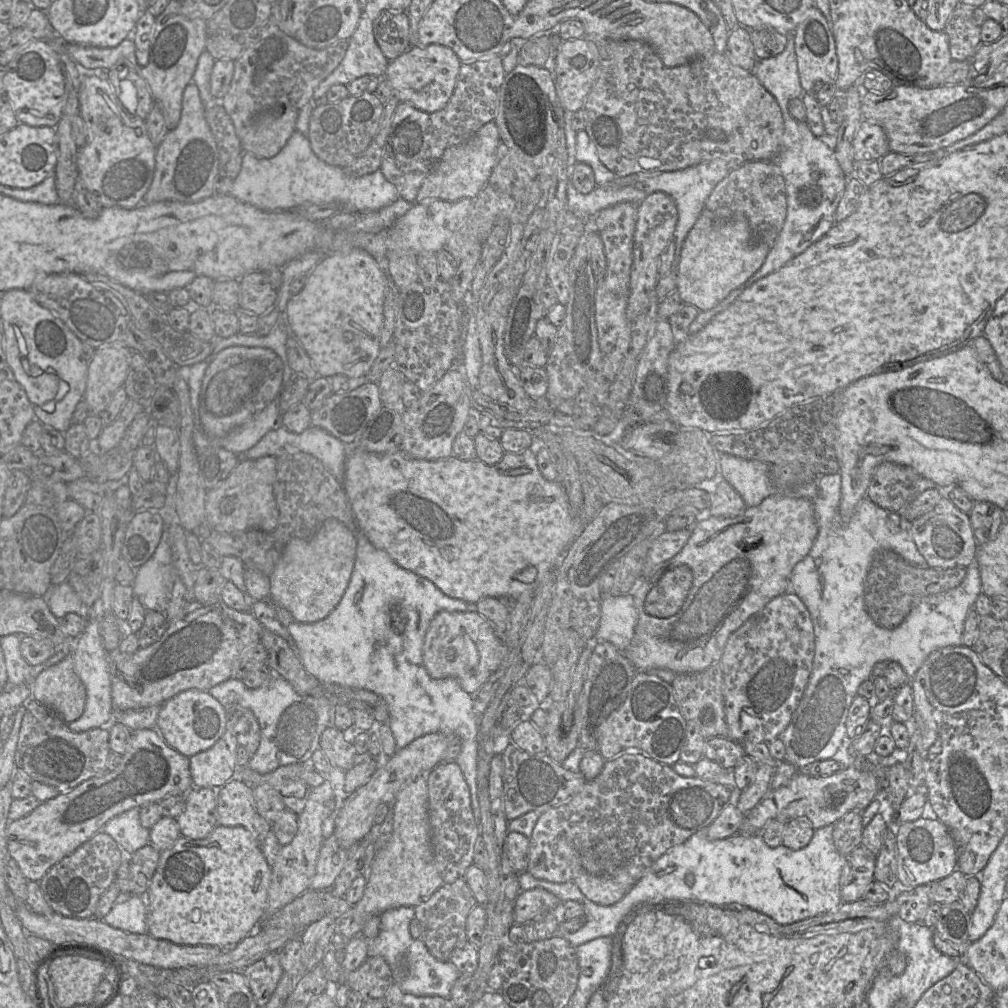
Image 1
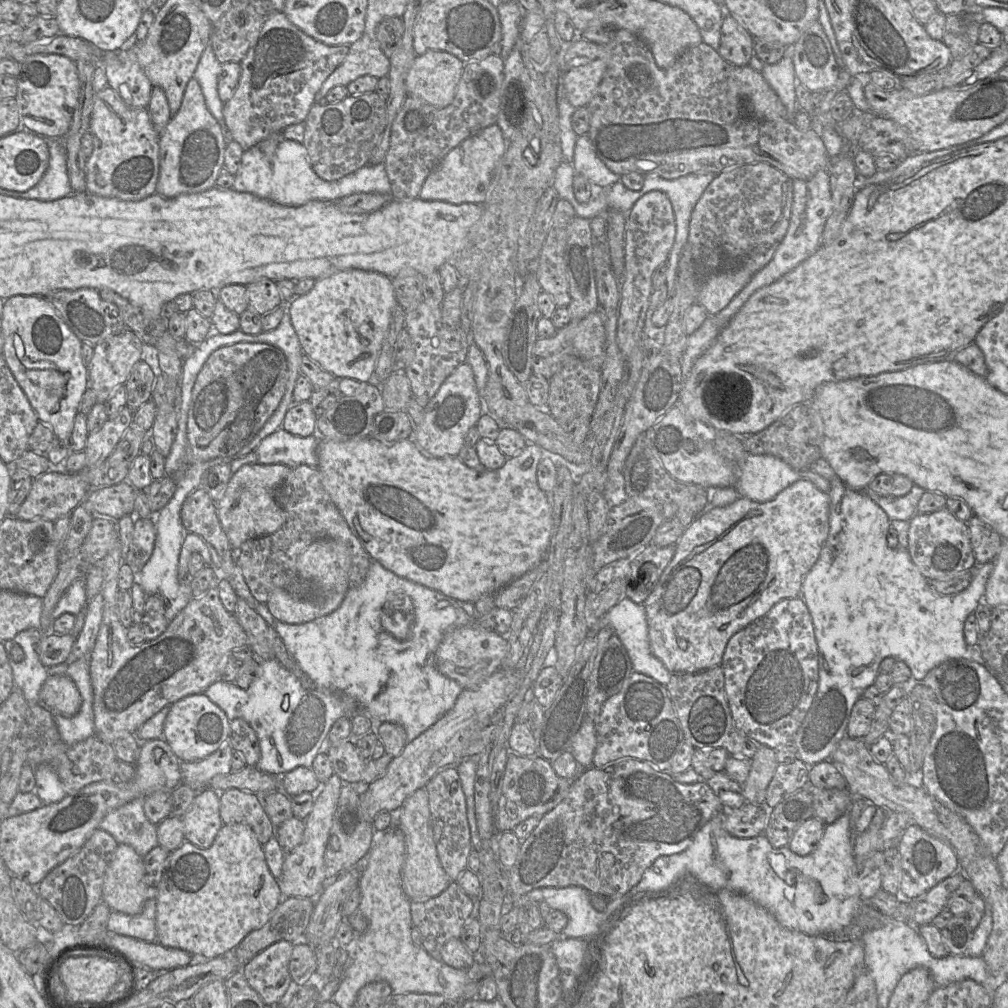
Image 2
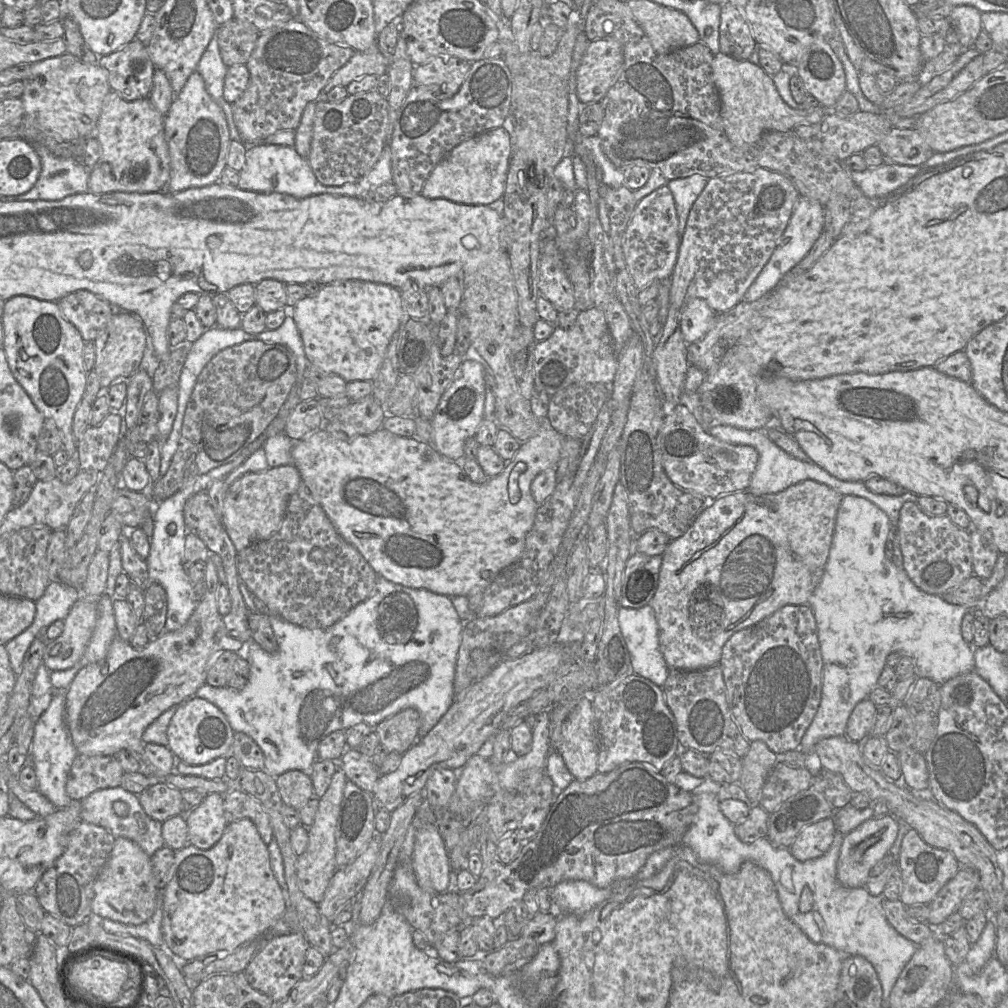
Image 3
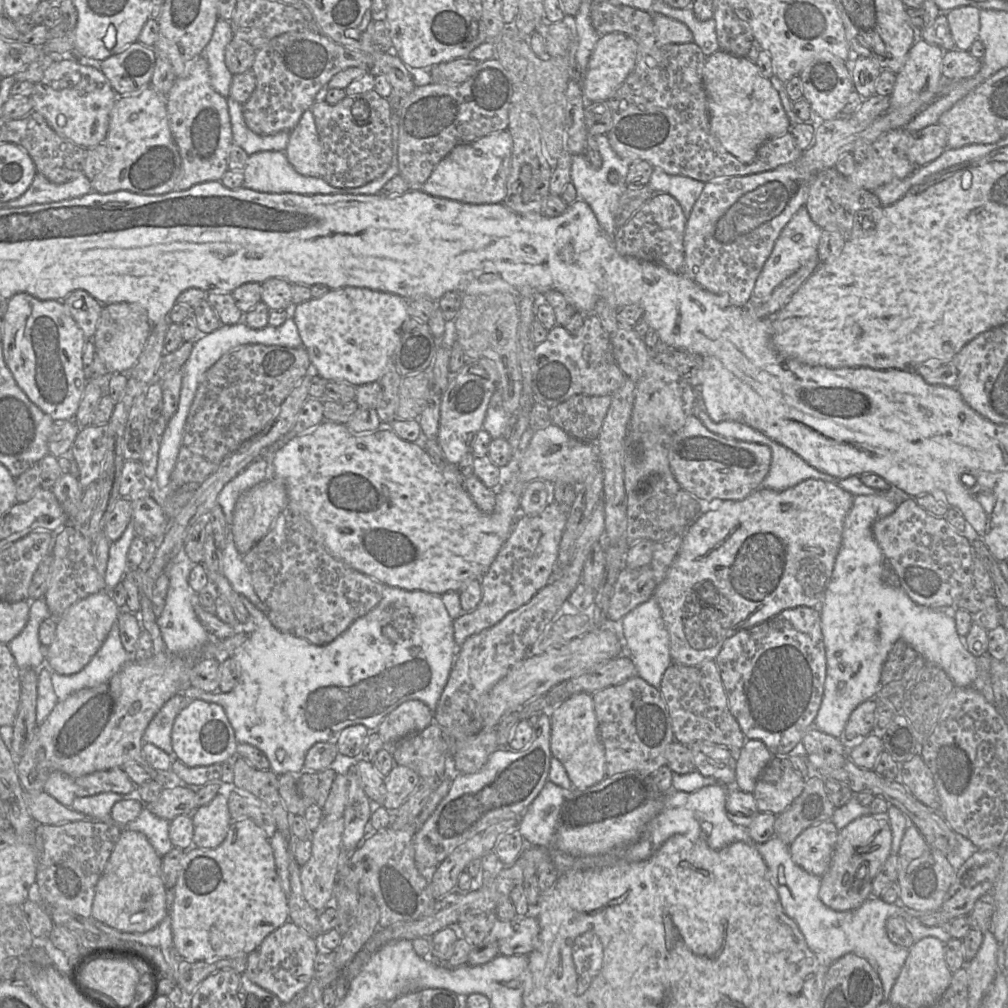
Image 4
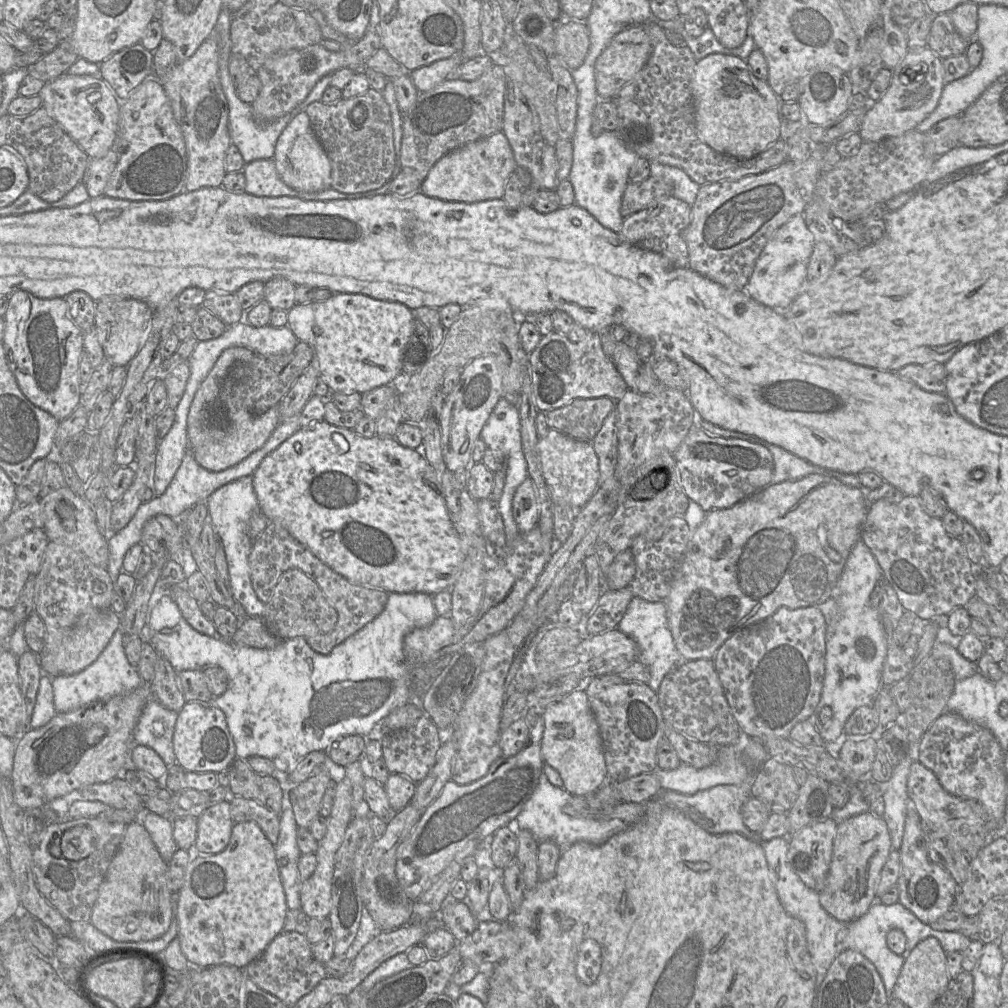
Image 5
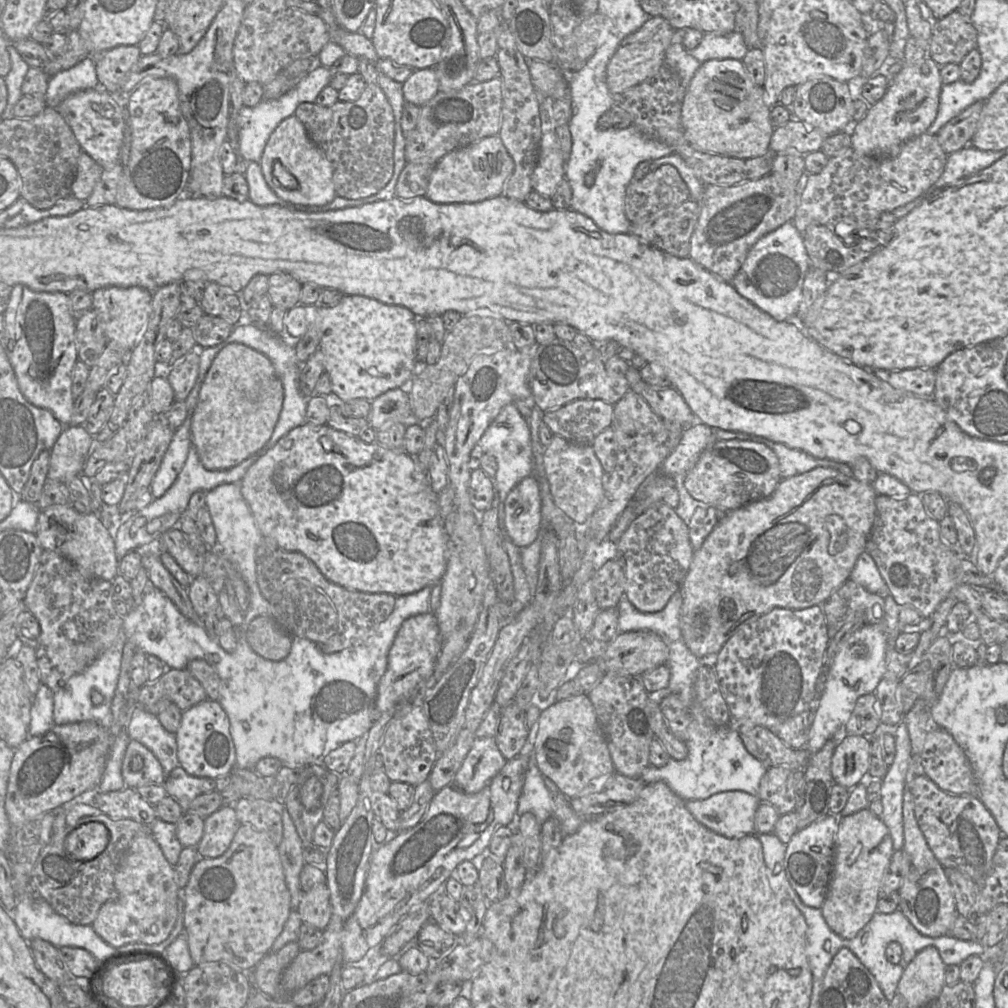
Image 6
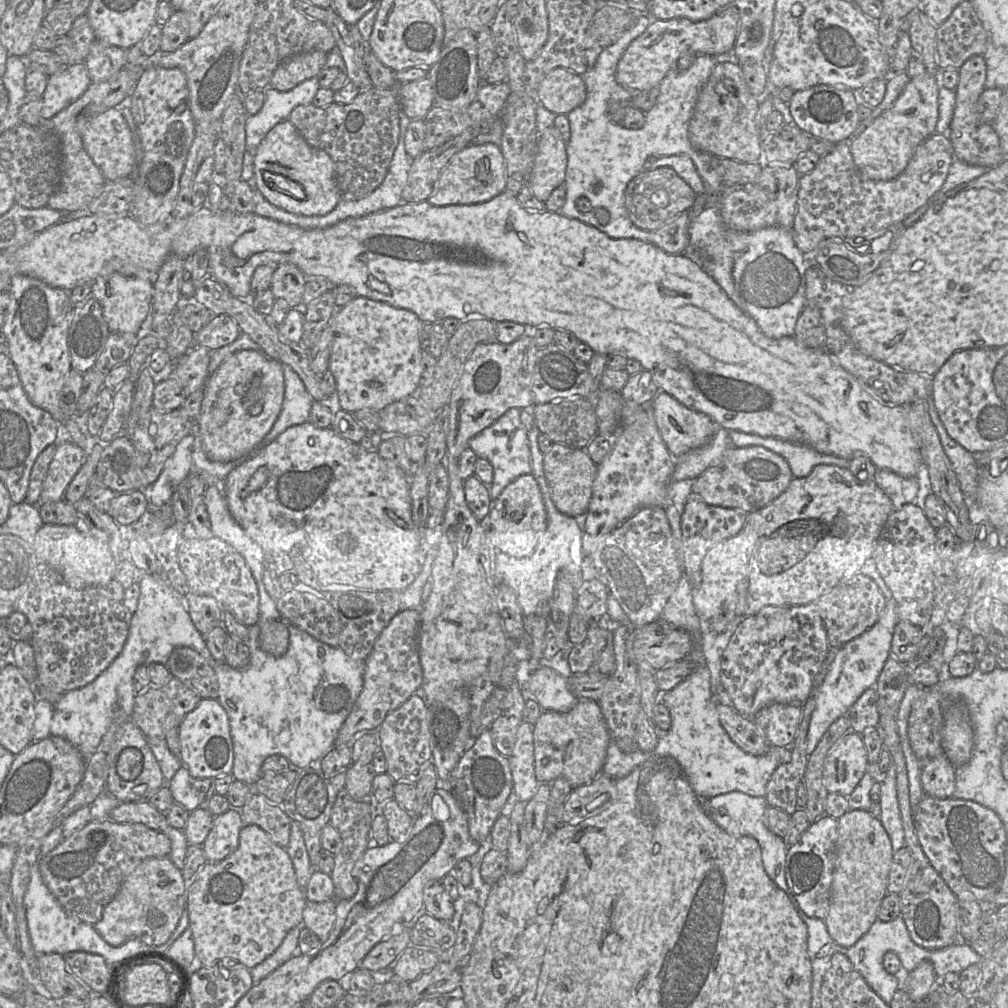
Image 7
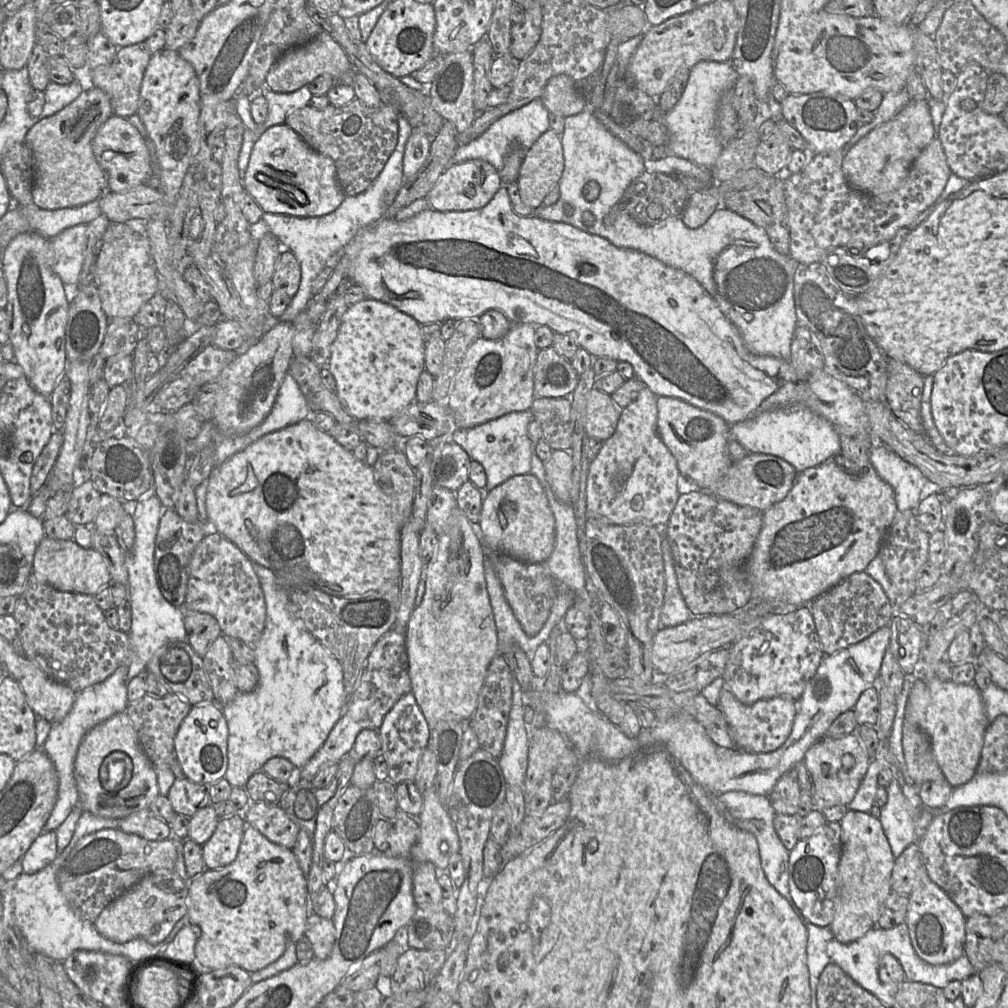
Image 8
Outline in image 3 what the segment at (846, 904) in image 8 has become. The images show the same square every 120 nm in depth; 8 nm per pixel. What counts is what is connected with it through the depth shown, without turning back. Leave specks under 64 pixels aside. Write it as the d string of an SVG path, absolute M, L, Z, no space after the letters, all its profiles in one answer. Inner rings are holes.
M887 814L880 818L872 817L844 835L837 861L838 881L849 888L865 887L871 869L889 853L896 840L898 830L898 819Z

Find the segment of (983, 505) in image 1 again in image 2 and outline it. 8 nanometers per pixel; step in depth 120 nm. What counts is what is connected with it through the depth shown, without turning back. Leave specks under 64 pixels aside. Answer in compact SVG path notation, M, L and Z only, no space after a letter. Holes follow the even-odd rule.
M974 514L967 525L977 564L993 561L999 553L1004 539L990 524Z

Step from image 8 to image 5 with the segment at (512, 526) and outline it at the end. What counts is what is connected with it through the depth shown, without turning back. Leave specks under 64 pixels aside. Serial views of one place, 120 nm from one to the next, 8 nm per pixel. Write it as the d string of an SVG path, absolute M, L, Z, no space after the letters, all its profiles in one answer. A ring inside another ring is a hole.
M528 477L515 491L512 501L512 513L520 533L527 533L538 524L537 492L533 481Z

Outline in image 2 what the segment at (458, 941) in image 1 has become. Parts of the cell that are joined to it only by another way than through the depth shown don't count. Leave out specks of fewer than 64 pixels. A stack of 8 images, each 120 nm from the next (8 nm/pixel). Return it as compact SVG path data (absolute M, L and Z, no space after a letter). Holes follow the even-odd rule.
M456 881L441 894L424 902L411 902L412 924L422 938L423 948L436 960L441 961L441 949L452 938L460 938L462 928L469 917L476 917L480 908L480 901L468 896Z

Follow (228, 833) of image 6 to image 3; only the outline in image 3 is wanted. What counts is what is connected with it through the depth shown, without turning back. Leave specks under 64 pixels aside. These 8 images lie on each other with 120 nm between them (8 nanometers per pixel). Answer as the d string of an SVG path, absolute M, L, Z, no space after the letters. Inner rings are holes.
M224 794L205 795L203 801L185 817L188 844L203 850L210 849L220 840L228 824L224 812Z

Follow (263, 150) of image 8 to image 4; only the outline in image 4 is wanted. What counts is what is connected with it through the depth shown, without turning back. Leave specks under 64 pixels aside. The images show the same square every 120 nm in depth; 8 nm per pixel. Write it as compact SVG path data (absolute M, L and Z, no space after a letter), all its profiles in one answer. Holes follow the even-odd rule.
M311 109L303 112L296 126L289 132L284 153L299 174L323 178L325 174L323 148Z

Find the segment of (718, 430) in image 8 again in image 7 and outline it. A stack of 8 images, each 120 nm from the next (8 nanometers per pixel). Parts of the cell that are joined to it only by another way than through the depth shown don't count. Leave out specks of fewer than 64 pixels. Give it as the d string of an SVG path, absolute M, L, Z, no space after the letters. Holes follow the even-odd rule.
M664 391L654 397L650 406L660 435L674 458L705 445L717 429L710 417L687 408Z

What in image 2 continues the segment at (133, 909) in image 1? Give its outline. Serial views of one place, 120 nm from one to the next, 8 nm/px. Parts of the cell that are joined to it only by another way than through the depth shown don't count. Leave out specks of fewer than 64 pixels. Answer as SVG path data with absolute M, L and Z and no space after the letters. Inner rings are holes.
M154 892L146 900L140 914L126 915L111 911L107 921L107 931L129 936L146 942L156 942L156 898Z

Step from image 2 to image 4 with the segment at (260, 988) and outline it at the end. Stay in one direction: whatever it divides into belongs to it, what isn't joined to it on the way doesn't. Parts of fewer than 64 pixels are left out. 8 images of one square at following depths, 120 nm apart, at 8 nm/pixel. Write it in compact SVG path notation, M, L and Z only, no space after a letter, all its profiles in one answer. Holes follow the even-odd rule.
M287 921L272 933L247 956L245 974L256 985L275 994L281 1003L288 1003L311 983L315 970L314 960L319 951L319 942L292 921Z

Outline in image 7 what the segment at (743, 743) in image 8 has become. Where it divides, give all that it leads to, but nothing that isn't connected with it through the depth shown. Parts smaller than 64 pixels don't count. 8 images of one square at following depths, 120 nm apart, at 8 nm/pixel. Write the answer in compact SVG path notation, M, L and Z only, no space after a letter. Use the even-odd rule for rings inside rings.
M773 704L753 716L753 722L761 729L771 748L791 748L800 724L801 707Z

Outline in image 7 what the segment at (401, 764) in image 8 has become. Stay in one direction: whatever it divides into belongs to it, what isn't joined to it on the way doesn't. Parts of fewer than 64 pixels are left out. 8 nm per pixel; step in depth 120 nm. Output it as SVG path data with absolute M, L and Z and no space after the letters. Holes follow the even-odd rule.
M420 692L410 696L389 713L378 729L379 748L386 759L387 774L396 782L416 784L425 766L432 760L431 733L427 702Z

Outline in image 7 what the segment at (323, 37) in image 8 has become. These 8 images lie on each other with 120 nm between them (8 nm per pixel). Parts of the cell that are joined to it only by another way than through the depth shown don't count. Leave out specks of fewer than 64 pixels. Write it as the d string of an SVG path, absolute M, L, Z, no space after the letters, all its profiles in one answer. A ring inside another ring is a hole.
M321 50L300 53L282 61L271 77L269 86L278 91L288 91L299 83L317 77L325 67L327 53Z

